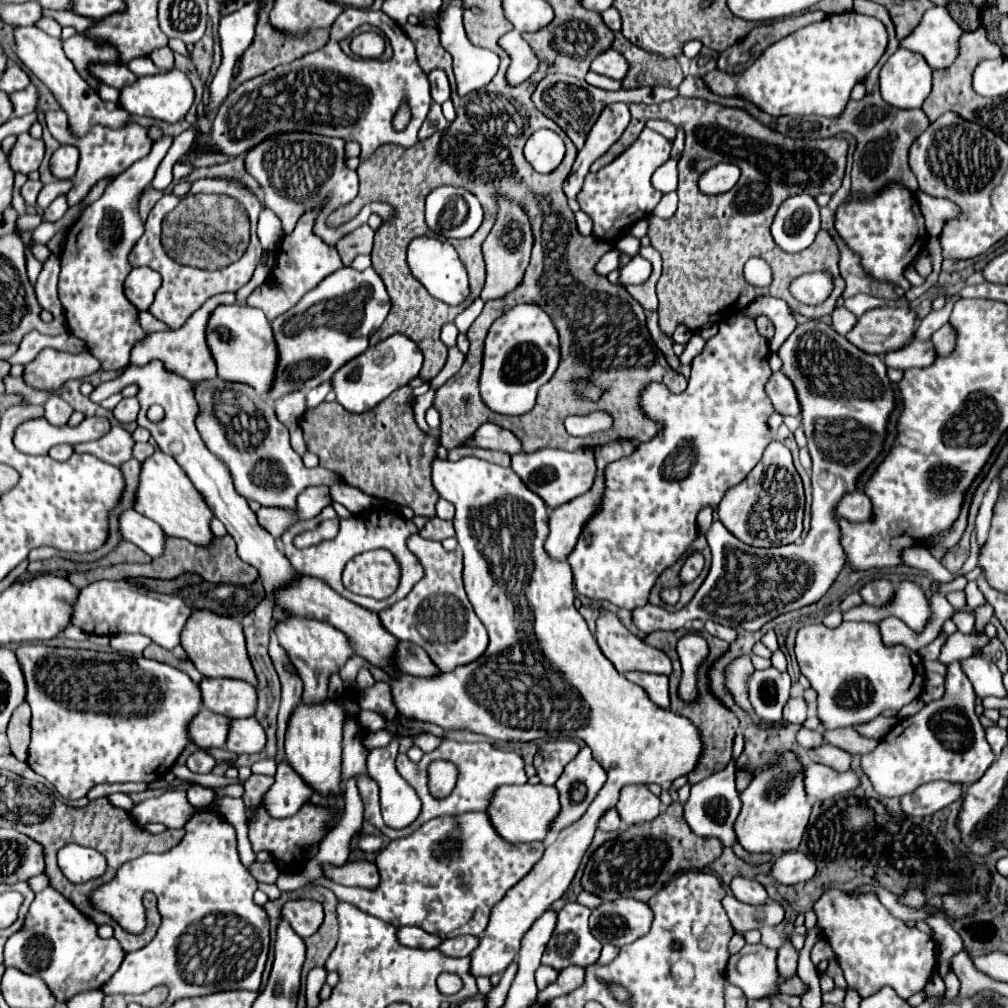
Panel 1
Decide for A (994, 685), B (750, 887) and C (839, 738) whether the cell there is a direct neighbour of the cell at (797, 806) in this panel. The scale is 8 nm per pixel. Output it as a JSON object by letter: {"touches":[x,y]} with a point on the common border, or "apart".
{"A":"apart","B":"apart","C":"apart"}

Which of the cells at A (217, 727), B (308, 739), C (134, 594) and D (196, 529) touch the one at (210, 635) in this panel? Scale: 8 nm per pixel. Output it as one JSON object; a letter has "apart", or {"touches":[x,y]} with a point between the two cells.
{"A":"apart","B":"apart","C":{"touches":[184,627]},"D":"apart"}

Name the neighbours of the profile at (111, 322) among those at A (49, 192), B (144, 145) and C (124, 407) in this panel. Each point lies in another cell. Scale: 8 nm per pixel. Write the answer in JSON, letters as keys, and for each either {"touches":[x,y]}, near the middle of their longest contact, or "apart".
{"A":"apart","B":{"touches":[135,162]},"C":"apart"}

